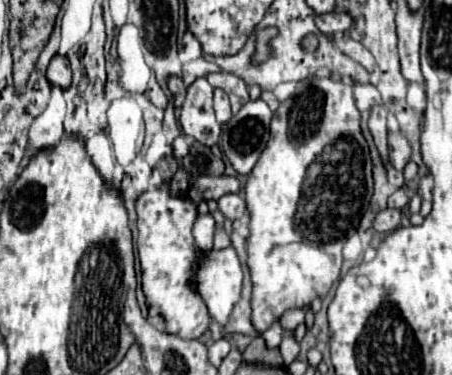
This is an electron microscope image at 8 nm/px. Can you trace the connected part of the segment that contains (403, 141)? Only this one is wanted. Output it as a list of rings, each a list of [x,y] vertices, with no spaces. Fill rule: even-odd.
[[[389,131],[389,161],[395,169],[403,169],[411,157],[411,145],[401,131]]]

